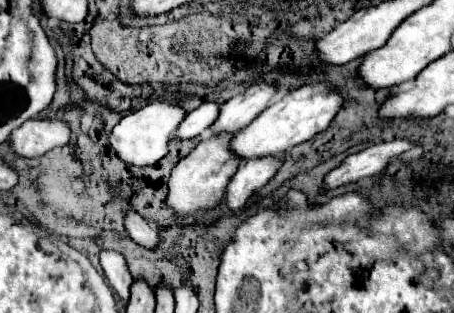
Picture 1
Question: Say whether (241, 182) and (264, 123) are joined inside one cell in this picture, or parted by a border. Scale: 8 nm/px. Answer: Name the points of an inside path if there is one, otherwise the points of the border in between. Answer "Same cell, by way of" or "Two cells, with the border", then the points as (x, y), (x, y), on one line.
Two cells, with the border (242, 161), (250, 162), (251, 160), (256, 160), (259, 158), (277, 158), (277, 156), (283, 156)

